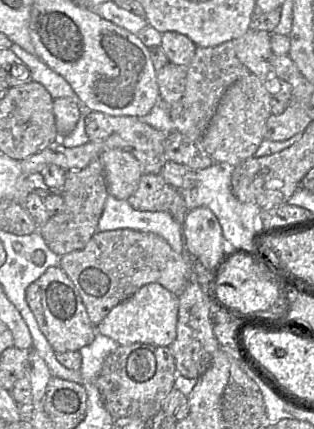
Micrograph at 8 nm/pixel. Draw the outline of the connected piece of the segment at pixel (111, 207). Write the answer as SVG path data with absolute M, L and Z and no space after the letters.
M109 194L97 230L104 232L117 229L133 229L157 234L163 237L173 250L186 255L182 226L168 211L136 210L127 200L120 200Z

